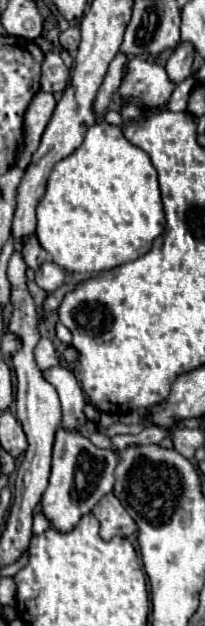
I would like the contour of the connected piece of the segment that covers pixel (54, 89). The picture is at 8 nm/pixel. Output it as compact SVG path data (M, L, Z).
M54 51L46 53L42 64L40 88L50 94L60 94L68 86L68 80L70 80L70 70L64 66L60 54Z

